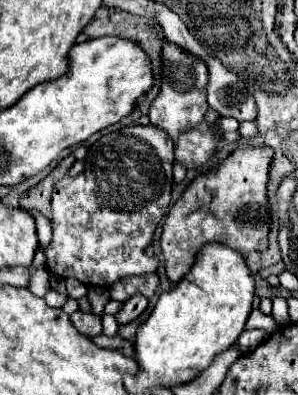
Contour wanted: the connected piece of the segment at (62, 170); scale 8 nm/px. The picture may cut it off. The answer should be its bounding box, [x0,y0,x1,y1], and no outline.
[20,154,76,218]

